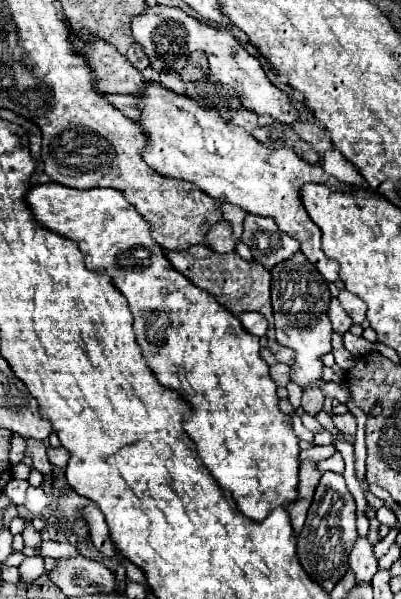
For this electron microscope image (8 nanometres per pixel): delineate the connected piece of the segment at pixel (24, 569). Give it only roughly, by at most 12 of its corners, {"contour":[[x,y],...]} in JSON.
{"contour":[[28,556],[20,564],[20,578],[26,582],[44,574],[44,558]]}

